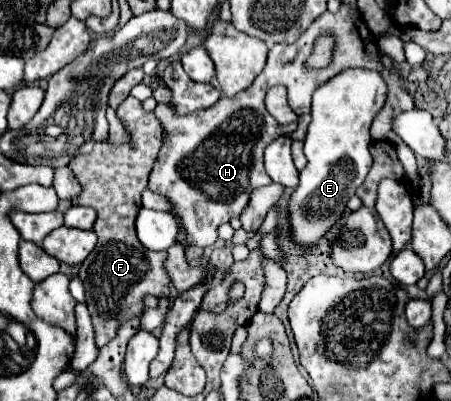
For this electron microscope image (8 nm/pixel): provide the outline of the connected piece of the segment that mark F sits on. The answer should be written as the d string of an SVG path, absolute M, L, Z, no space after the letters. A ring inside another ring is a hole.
M128 96L116 112L120 120L126 120L126 128L132 132L130 144L112 146L96 142L90 154L74 156L70 162L70 170L82 184L82 194L78 200L72 200L72 204L86 204L98 212L92 228L98 234L98 244L96 250L82 262L78 272L86 290L86 306L92 316L98 348L116 336L122 322L142 316L146 294L156 298L168 298L170 294L170 280L162 268L166 252L142 248L134 236L134 216L142 206L140 194L148 186L148 174L162 146L162 126L156 116L152 112L144 112L140 100L132 96ZM120 198L130 198L130 202L120 202Z

